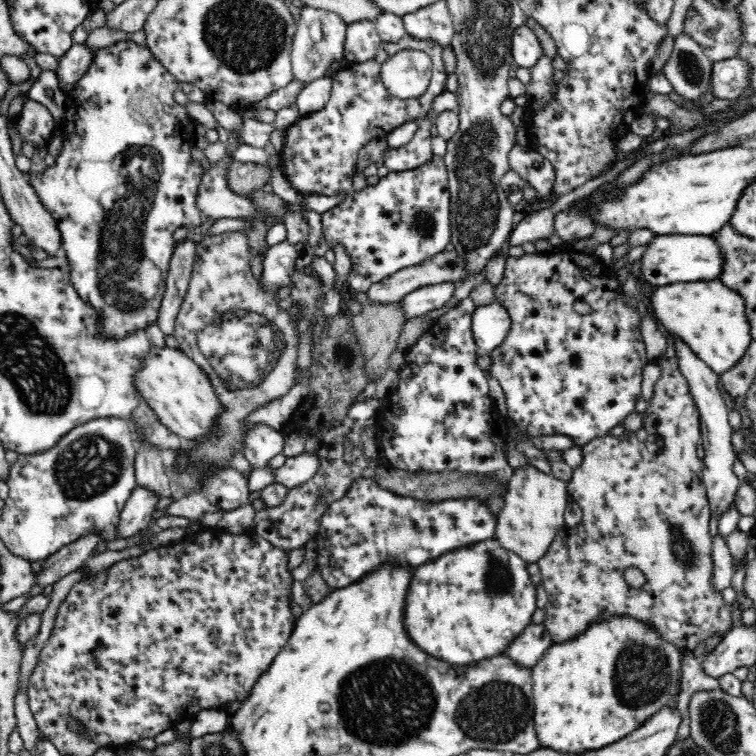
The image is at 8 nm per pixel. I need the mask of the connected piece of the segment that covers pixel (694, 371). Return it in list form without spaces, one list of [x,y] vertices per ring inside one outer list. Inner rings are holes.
[[[674,335],[670,337],[676,352],[679,369],[689,382],[690,392],[697,404],[700,414],[701,444],[705,450],[703,462],[703,481],[707,490],[708,501],[710,501],[710,512],[714,512],[721,517],[721,514],[734,503],[737,488],[742,484],[740,478],[736,476],[732,465],[737,459],[732,447],[732,432],[729,420],[729,409],[731,403],[724,395],[720,387],[719,374],[714,372],[692,349]]]

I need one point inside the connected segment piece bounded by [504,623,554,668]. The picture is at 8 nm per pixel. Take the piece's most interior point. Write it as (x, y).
(529, 647)

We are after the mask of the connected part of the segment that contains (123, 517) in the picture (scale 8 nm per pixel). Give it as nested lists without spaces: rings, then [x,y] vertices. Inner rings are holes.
[[[136,486],[119,514],[115,538],[130,538],[146,529],[160,498],[162,496],[157,496],[155,492],[143,486]]]

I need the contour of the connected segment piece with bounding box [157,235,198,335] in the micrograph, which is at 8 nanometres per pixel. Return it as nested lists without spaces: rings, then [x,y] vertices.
[[[190,236],[185,242],[175,245],[172,258],[169,260],[169,274],[165,278],[165,292],[158,312],[157,324],[165,335],[172,335],[175,322],[186,296],[193,264],[197,236]]]

